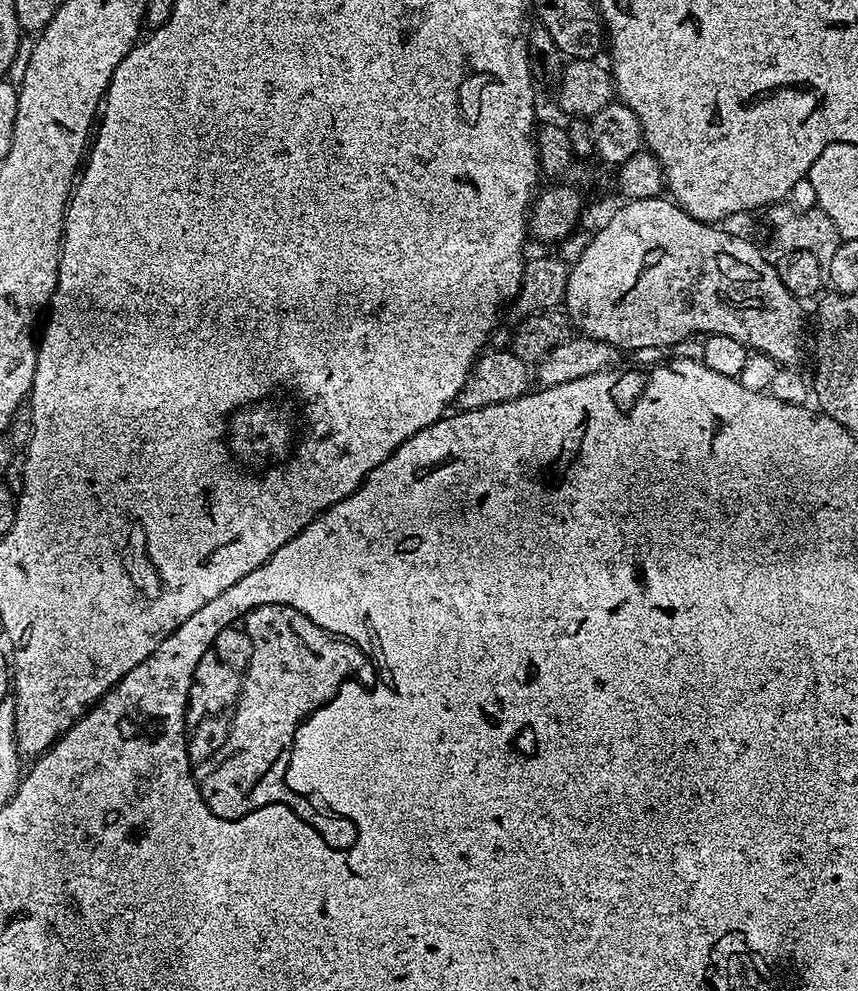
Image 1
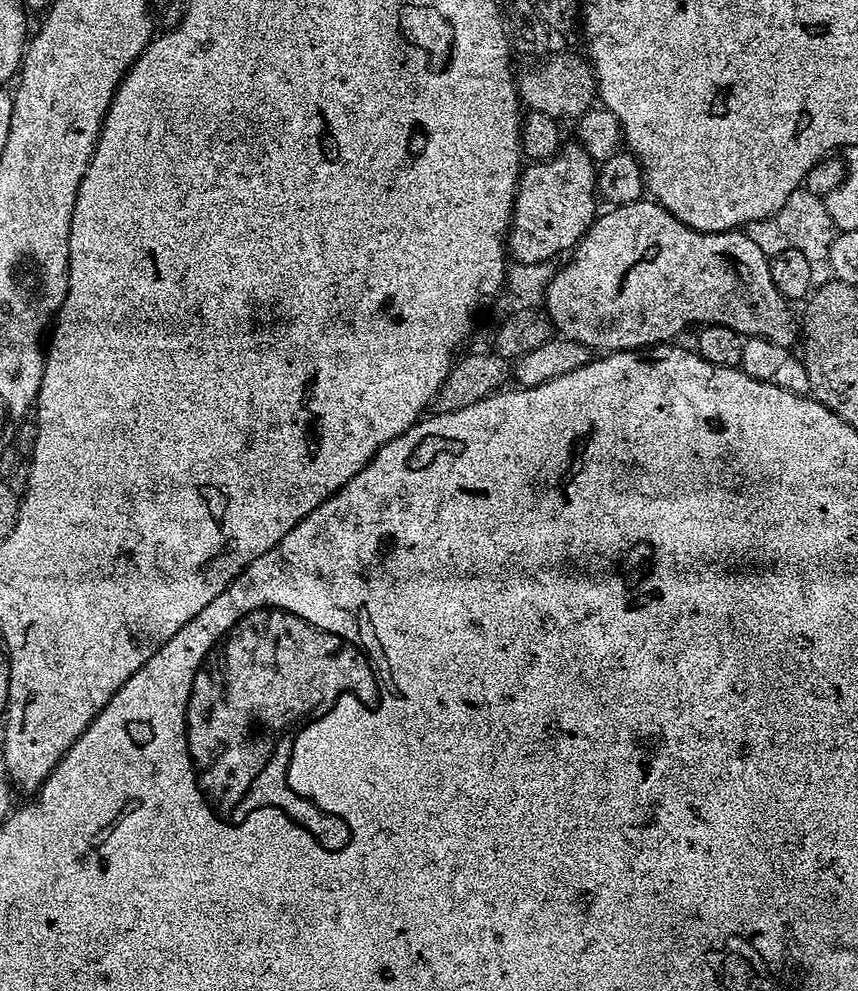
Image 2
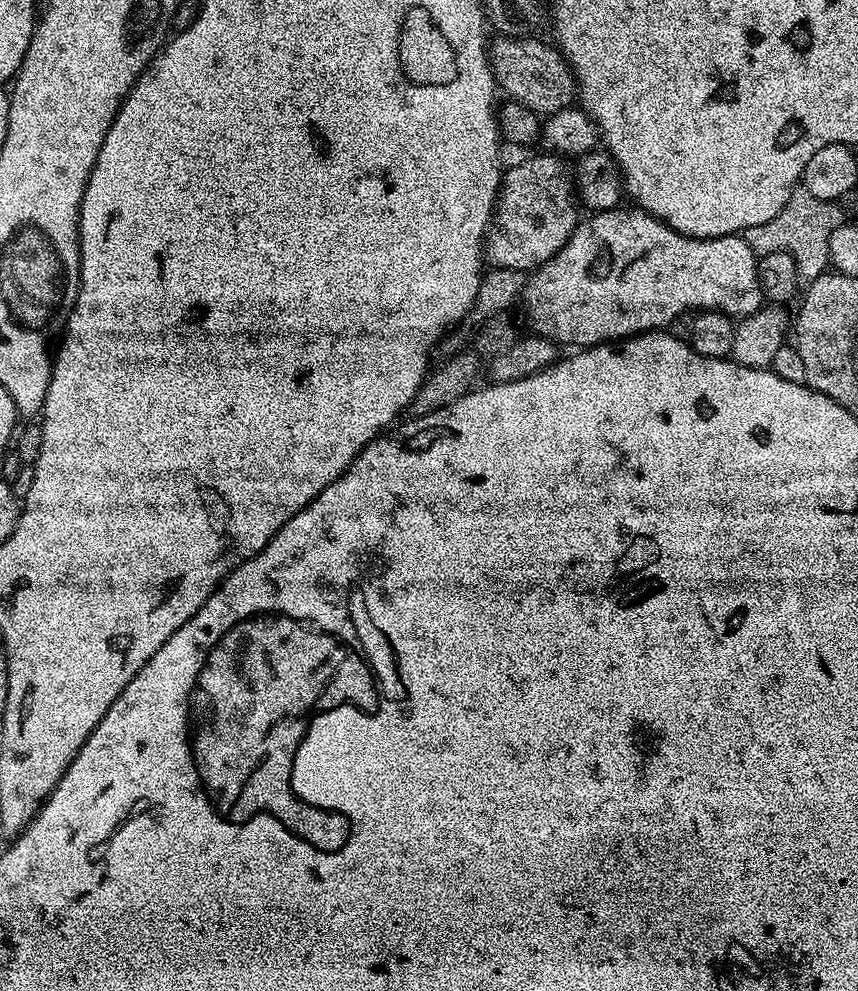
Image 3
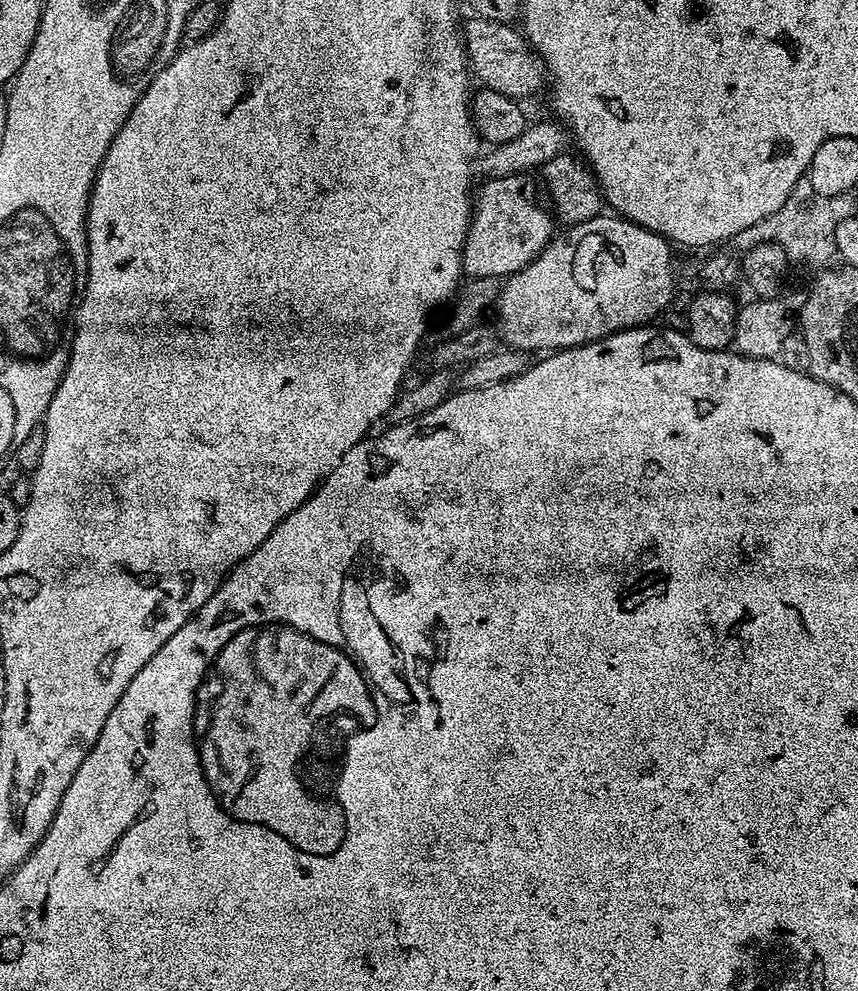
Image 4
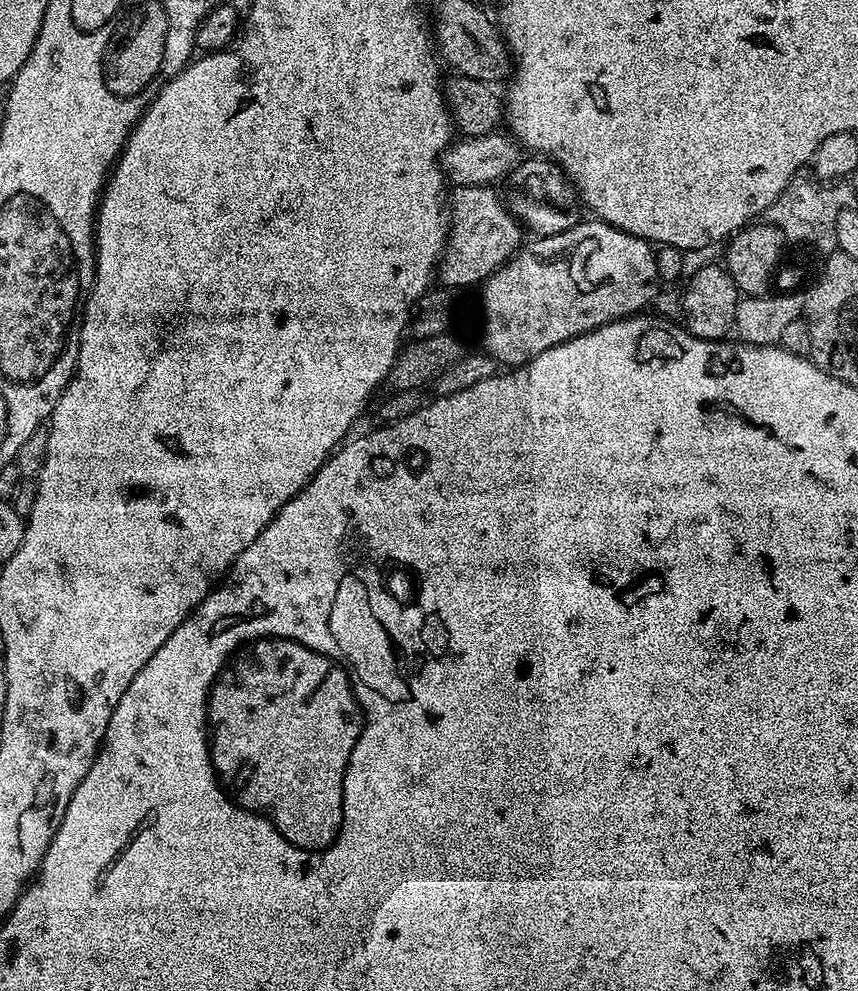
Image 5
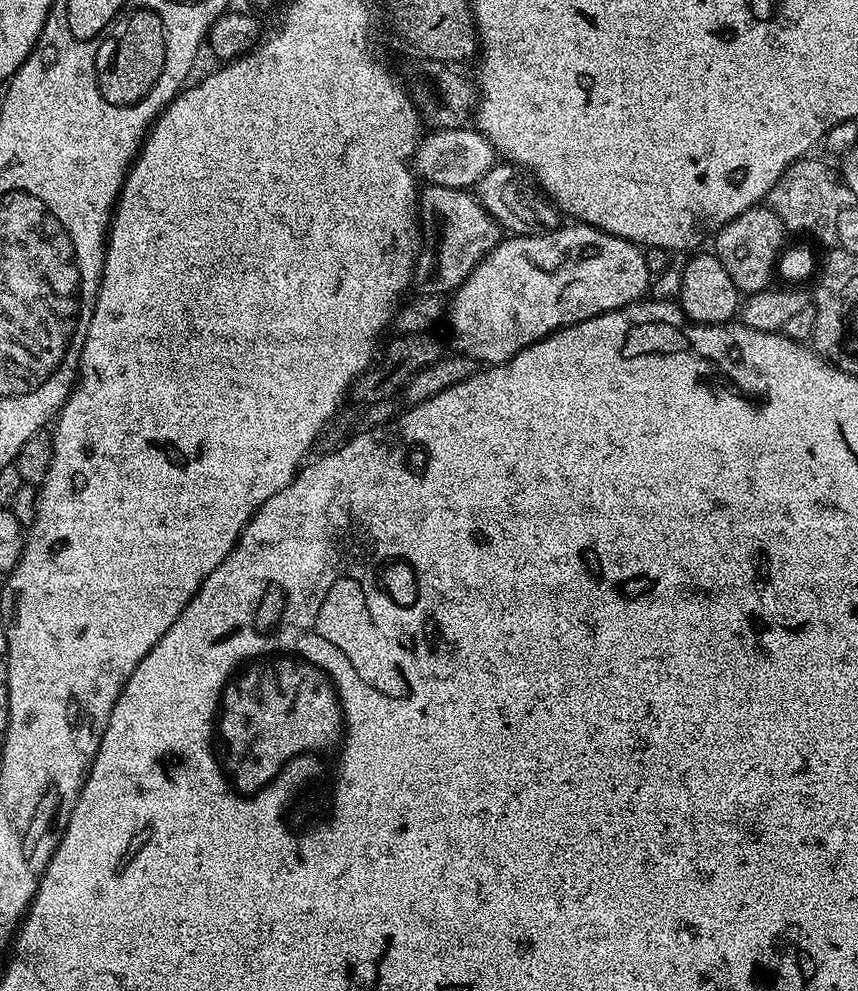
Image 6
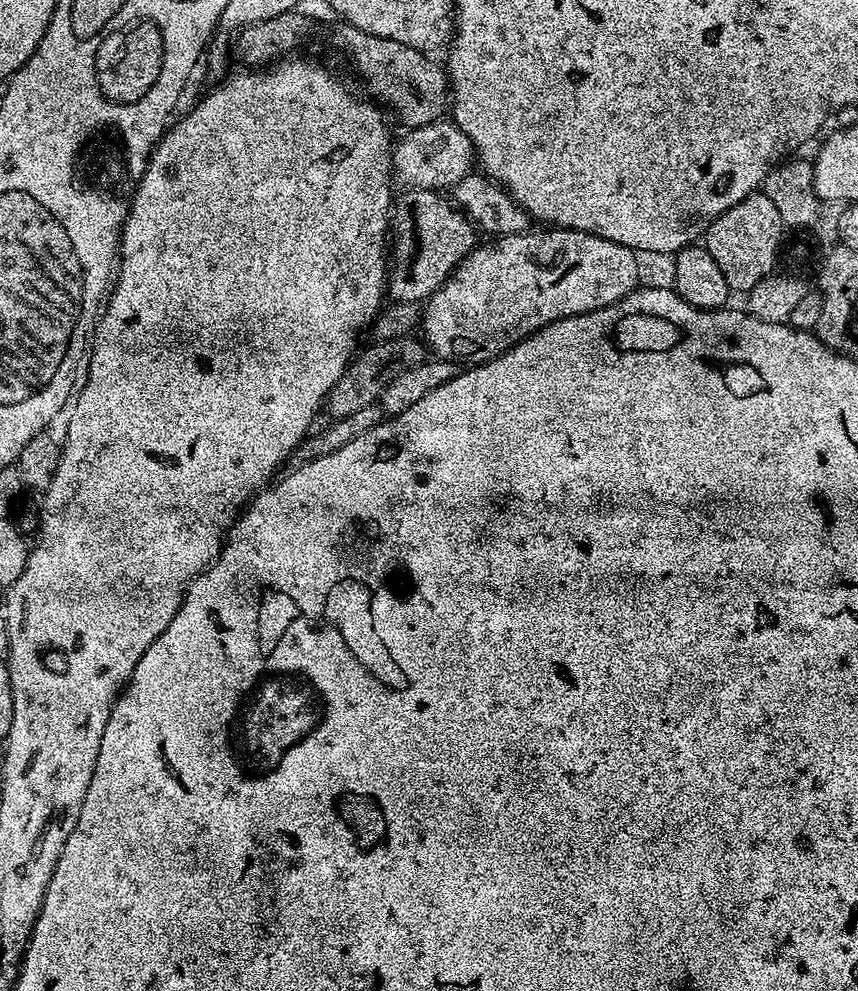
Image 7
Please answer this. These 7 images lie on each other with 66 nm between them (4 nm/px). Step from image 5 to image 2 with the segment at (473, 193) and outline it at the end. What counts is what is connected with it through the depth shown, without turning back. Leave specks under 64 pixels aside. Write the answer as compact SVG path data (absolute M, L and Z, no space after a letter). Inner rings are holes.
M565 141L558 154L551 160L538 160L523 165L520 182L516 189L516 201L512 207L512 222L508 226L506 248L511 259L518 264L555 261L559 252L567 253L580 243L588 227L597 215L598 207L598 168L590 154L579 141Z

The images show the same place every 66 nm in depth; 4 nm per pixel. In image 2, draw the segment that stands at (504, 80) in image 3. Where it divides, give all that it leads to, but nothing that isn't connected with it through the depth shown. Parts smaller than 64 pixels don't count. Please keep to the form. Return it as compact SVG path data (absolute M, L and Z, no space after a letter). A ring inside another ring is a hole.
M560 52L557 56L548 56L541 64L528 68L518 76L520 99L533 112L550 114L557 122L575 121L585 116L598 100L596 74L583 55L575 56L572 52Z

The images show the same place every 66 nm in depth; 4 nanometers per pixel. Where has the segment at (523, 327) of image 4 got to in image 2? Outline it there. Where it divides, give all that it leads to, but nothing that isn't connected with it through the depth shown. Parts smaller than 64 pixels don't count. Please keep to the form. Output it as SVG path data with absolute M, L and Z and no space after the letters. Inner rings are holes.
M641 198L629 204L618 204L607 209L609 212L601 211L593 219L580 243L571 249L567 257L568 264L561 268L557 267L552 274L552 280L544 292L543 307L548 313L548 319L552 321L552 327L559 335L567 340L573 340L579 344L584 344L590 350L603 350L609 352L630 352L633 350L644 350L649 346L666 344L677 339L683 328L688 328L691 324L695 326L707 326L709 324L721 324L724 328L729 328L742 337L763 336L781 350L788 350L792 343L798 340L798 324L792 321L793 305L784 299L783 294L774 286L774 280L770 278L769 257L765 256L758 246L748 237L747 231L733 230L730 232L699 232L674 218L662 205L656 203L651 198Z

